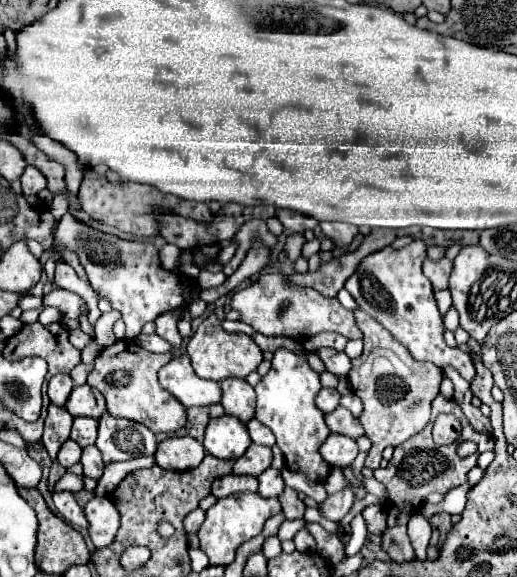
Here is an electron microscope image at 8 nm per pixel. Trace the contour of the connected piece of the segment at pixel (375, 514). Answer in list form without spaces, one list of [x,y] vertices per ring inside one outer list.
[[[373,504],[365,508],[362,512],[363,518],[367,524],[370,533],[381,535],[386,528],[386,510],[381,504]]]

